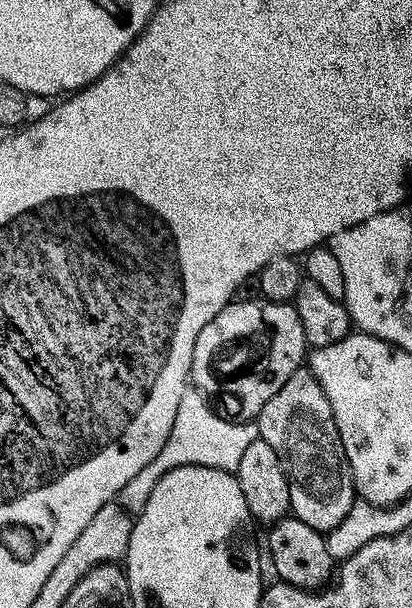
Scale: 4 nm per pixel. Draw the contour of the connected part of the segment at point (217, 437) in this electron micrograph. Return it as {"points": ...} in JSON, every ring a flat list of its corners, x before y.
{"points":[[188,391,177,407,177,419,173,419,173,431,169,431,165,447,157,451,157,459,153,459,153,463,141,467,141,471,137,471,137,475,133,475,133,479,129,479,125,487,121,487,117,504,132,515,142,513,149,495,153,495,156,483,177,467,207,465,211,469,233,471,241,463,242,453,259,438,259,426,256,422,230,421,215,412,202,392]]}

